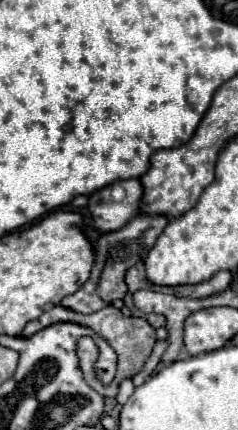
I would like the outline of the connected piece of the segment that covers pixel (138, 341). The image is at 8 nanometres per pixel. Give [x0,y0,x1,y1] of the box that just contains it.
[24,305,156,397]

